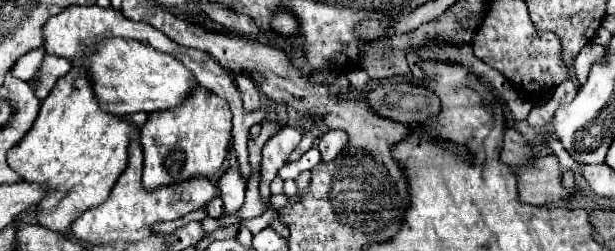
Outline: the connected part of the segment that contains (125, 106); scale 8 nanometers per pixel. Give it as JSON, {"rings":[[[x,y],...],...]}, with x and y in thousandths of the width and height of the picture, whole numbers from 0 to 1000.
{"rings":[[[200,147],[171,155],[158,179],[151,219],[141,235],[125,235],[115,259],[141,283],[161,426],[180,458],[207,458],[226,442],[246,450],[288,426],[304,394],[317,331],[311,283],[304,283],[278,219],[252,203],[246,179],[229,179],[226,163]]]}

